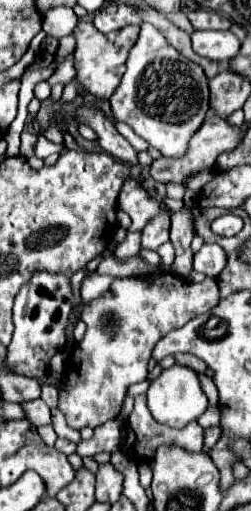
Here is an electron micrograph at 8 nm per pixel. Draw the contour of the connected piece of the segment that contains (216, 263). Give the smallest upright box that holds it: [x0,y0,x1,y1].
[193,244,227,278]

